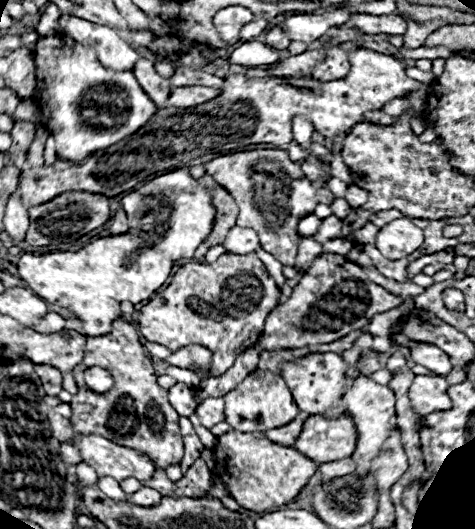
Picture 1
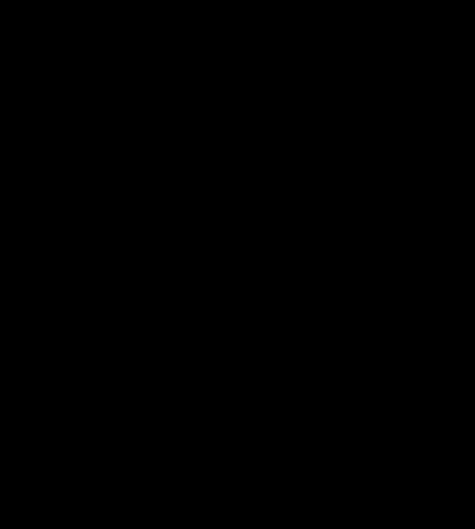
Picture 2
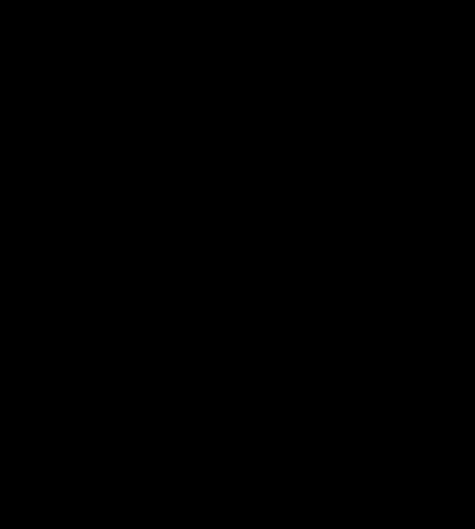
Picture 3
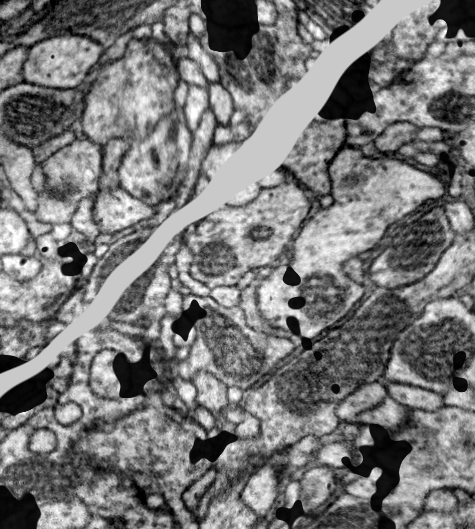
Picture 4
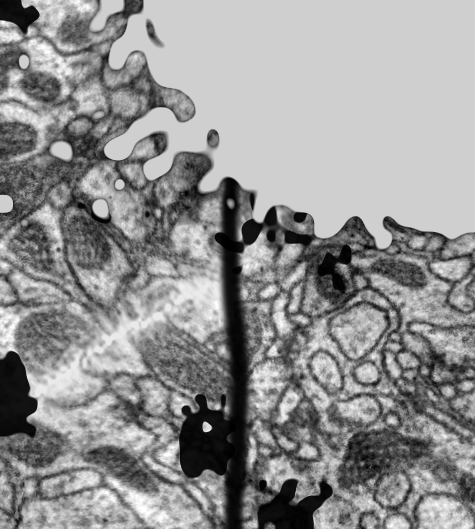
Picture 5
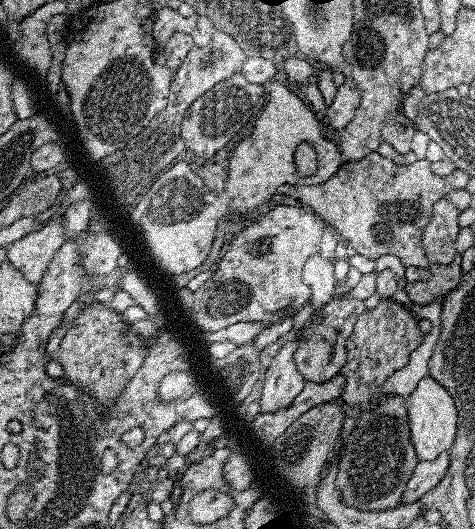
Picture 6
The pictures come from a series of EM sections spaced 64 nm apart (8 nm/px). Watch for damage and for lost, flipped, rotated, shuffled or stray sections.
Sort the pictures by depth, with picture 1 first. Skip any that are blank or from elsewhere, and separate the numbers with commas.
1, 4, 6, 5

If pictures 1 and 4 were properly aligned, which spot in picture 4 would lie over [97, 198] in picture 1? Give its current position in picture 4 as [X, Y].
[392, 282]

